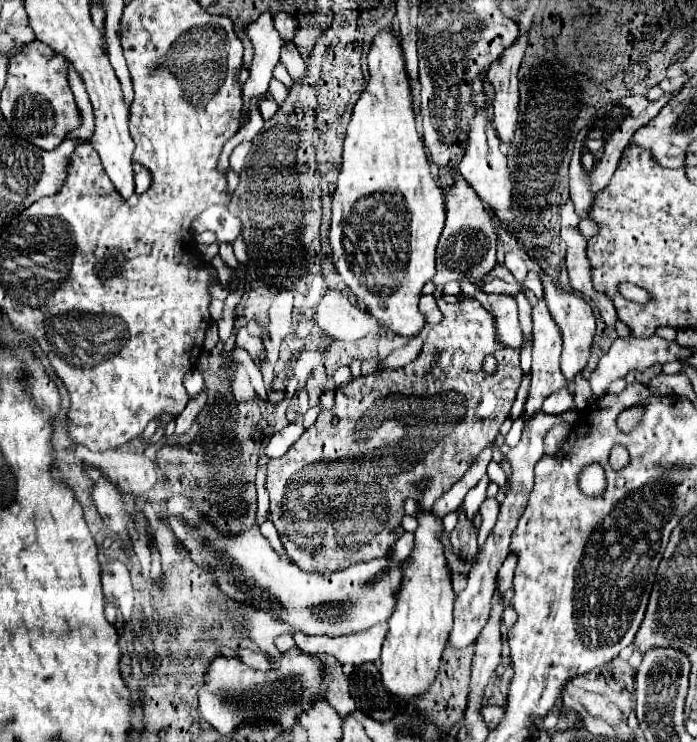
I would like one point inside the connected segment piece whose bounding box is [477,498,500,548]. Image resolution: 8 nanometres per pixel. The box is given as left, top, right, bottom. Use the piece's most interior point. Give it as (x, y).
(489, 509)

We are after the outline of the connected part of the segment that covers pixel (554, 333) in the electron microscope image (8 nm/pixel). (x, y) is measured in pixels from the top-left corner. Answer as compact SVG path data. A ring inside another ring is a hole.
M530 270L528 276L526 276L526 280L522 282L522 286L528 288L528 290L532 290L532 292L538 296L538 304L532 308L532 324L534 324L534 330L532 330L532 336L534 336L534 350L532 350L532 386L530 386L530 394L528 394L524 412L522 412L522 416L524 416L524 426L526 426L526 424L530 422L530 418L540 412L542 402L544 402L550 394L554 394L554 392L566 388L568 382L566 382L566 378L562 376L560 366L558 366L558 358L560 358L560 338L558 338L558 336L560 336L560 332L556 330L556 324L552 322L552 316L550 316L550 312L548 312L544 300L542 300L542 282L540 282L538 272L536 272L536 270Z

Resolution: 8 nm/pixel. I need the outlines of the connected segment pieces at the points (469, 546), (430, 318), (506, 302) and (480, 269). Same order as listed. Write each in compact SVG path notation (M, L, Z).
M460 516L458 526L450 534L450 540L452 546L460 552L462 560L470 560L476 556L476 528L464 516Z
M430 294L420 298L420 310L422 310L424 318L426 318L426 326L436 326L442 320L442 314L440 314L440 310L436 306L436 298L430 296Z
M464 278L459 281L461 291L480 300L480 304L496 316L496 332L500 342L510 348L522 346L522 328L518 322L518 306L514 296L508 294L486 294L478 290L474 284Z
M446 176L440 186L446 194L446 224L436 250L436 270L438 274L444 274L448 268L454 272L472 272L472 276L476 276L474 284L482 288L482 276L496 266L498 238L492 214L486 210L486 206L482 206L482 200L462 176Z

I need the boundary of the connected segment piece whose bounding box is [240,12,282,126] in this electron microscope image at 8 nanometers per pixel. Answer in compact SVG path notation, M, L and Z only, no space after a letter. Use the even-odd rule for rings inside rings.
M264 12L254 22L246 22L242 32L250 38L254 46L254 58L250 66L250 78L242 86L240 126L244 126L250 116L250 100L268 92L272 70L280 62L280 50L282 50L282 38L274 28L272 16L268 12Z

